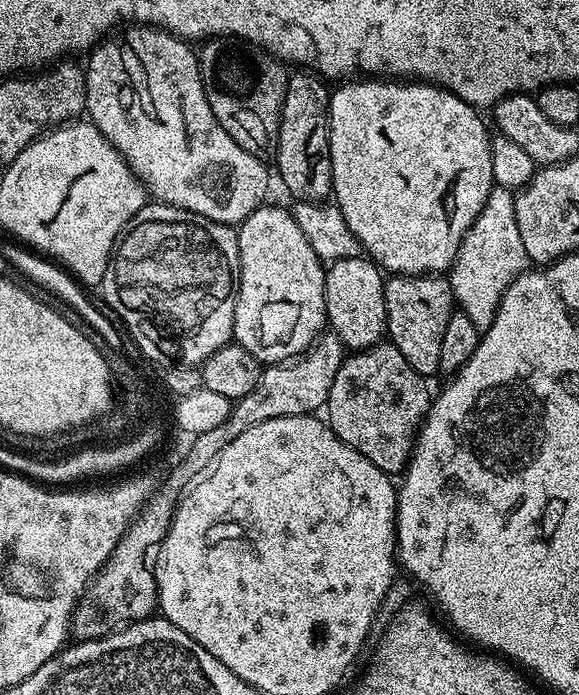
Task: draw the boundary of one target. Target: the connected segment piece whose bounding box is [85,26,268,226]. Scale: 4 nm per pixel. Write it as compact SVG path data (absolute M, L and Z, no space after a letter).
M128 26L124 30L124 37L120 41L108 40L112 38L104 38L91 49L90 55L92 57L89 58L88 64L86 63L85 78L85 94L88 96L87 115L90 117L92 123L98 126L100 133L120 151L124 161L144 181L147 191L159 203L185 208L194 214L202 214L206 220L213 220L219 224L239 226L255 208L261 207L265 203L264 195L268 192L268 168L264 164L267 163L261 157L242 150L242 146L238 146L238 142L234 142L234 138L230 138L230 134L226 134L226 130L222 130L218 118L214 118L214 110L210 110L210 102L206 98L206 90L202 82L200 61L197 53L194 51L193 45L189 41L181 40L174 33L165 32L163 28Z

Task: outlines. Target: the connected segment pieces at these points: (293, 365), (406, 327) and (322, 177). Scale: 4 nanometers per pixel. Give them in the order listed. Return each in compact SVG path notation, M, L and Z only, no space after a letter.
M321 334L316 337L316 343L299 356L292 357L291 360L284 360L280 364L267 365L261 371L258 383L246 398L235 401L232 405L232 412L226 418L226 422L221 422L219 426L214 426L214 430L206 430L206 434L198 434L191 437L192 445L188 448L188 453L180 460L180 465L165 478L153 492L152 496L144 504L144 509L132 519L132 525L122 534L116 549L110 554L104 567L96 573L91 584L84 589L80 603L76 606L76 611L72 614L70 632L77 641L97 640L103 636L108 636L124 627L125 624L132 624L136 620L147 620L157 611L158 601L156 598L156 559L160 553L160 543L166 538L166 534L172 525L172 516L176 512L176 505L180 503L180 497L184 495L186 489L203 473L216 463L218 454L227 444L234 442L242 430L250 430L250 426L258 426L258 422L266 422L270 418L290 418L291 416L311 416L319 413L328 403L330 386L334 386L334 377L338 375L338 366L342 366L346 355L346 349L340 343L340 339L335 334Z
M429 274L427 276L389 275L384 281L386 298L387 339L398 346L402 358L418 370L425 378L432 378L440 372L440 352L446 322L450 322L454 311L452 287L447 275Z
M296 70L288 78L287 92L280 111L280 129L274 153L280 180L296 195L297 201L323 201L332 191L328 97L325 79L312 70Z

